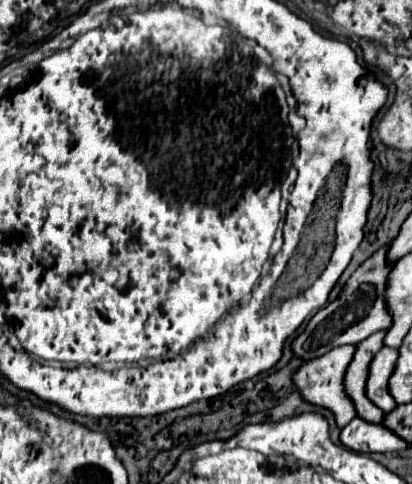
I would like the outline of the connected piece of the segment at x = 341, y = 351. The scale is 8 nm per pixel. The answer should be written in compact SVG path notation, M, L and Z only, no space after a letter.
M339 346L339 348L333 348L331 352L327 352L321 358L315 358L315 360L309 360L309 362L301 364L293 372L293 386L301 394L301 398L305 402L309 402L309 404L315 404L319 408L331 410L333 416L335 416L337 428L347 426L355 418L355 406L353 406L353 402L343 392L345 370L347 370L353 354L355 354L355 346Z

